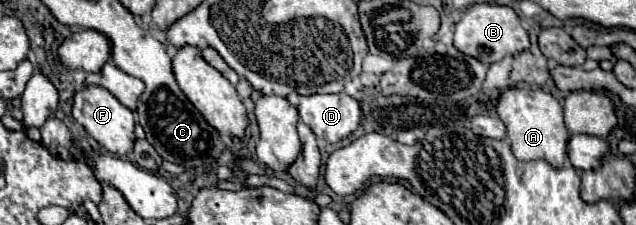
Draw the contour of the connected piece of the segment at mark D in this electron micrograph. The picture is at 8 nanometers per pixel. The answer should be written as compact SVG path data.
M345 92L301 96L301 120L327 142L341 142L355 132L361 122L359 102Z

